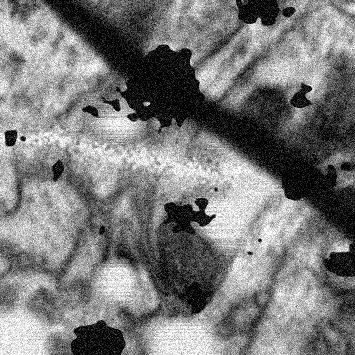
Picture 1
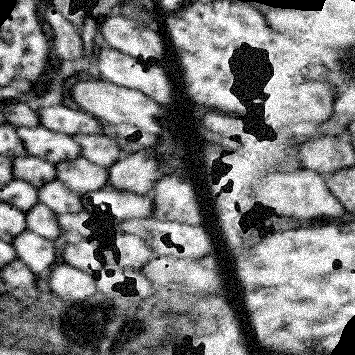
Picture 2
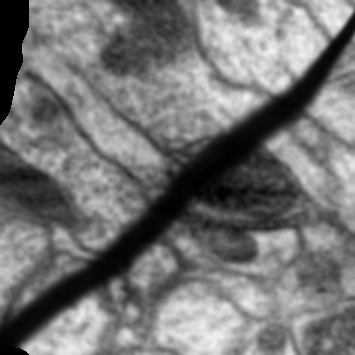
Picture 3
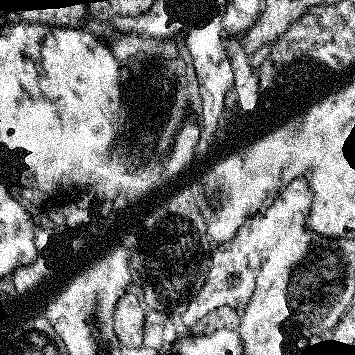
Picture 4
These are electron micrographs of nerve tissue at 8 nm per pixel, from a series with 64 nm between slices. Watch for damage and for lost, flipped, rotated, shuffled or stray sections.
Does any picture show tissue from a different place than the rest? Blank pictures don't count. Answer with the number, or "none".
2

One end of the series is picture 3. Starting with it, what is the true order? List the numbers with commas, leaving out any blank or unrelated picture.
3, 1, 4

